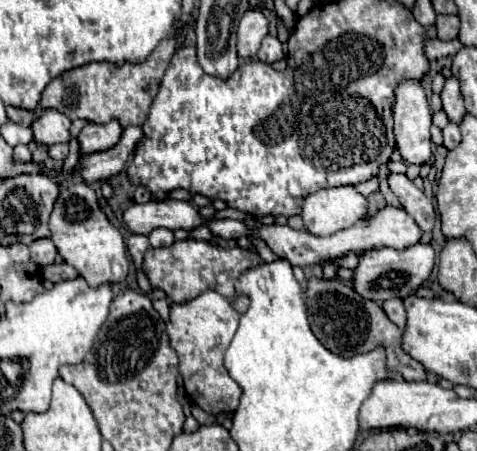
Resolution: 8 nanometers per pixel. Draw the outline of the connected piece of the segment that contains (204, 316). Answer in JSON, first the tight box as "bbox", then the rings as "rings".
{"bbox":[166,289,242,417],"rings":[[[212,289],[202,291],[196,299],[188,303],[170,305],[170,321],[166,323],[166,331],[180,359],[184,389],[198,407],[202,407],[208,415],[214,417],[234,413],[242,395],[242,387],[228,375],[222,363],[224,351],[230,345],[238,329],[238,323],[240,323],[240,313],[230,305],[230,301],[224,295]]]}

